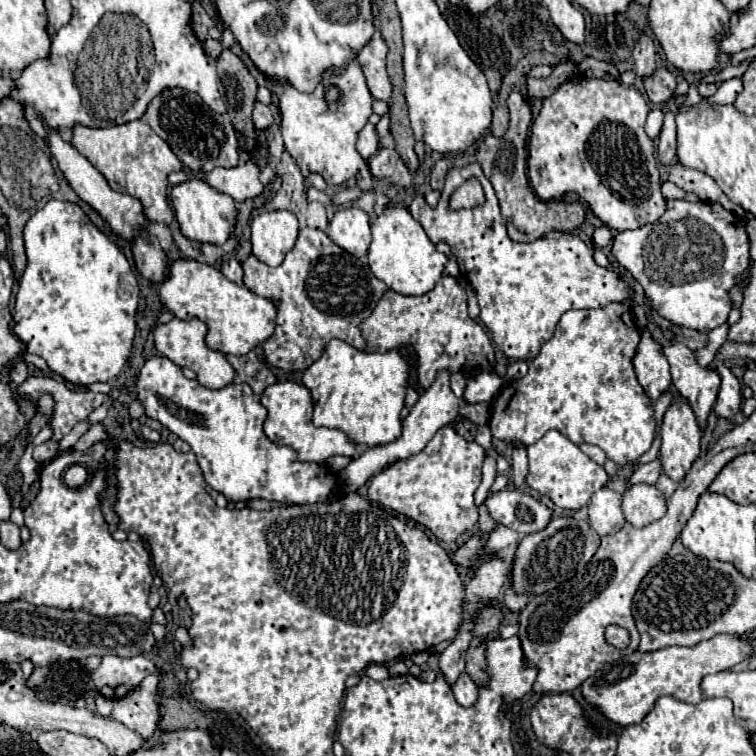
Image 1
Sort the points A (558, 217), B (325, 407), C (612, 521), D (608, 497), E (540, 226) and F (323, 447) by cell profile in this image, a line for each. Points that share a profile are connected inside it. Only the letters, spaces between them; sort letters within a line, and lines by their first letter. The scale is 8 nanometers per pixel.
A E
B
C D
F

